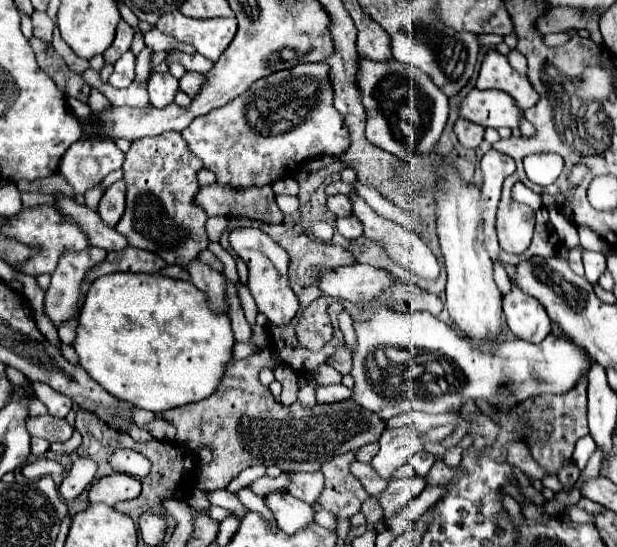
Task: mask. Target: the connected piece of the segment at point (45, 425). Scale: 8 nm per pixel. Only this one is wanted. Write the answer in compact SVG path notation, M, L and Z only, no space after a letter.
M43 415L43 417L29 417L25 423L29 435L35 437L43 437L49 443L55 441L67 441L73 433L73 429L67 425L65 419L55 419L51 415Z

